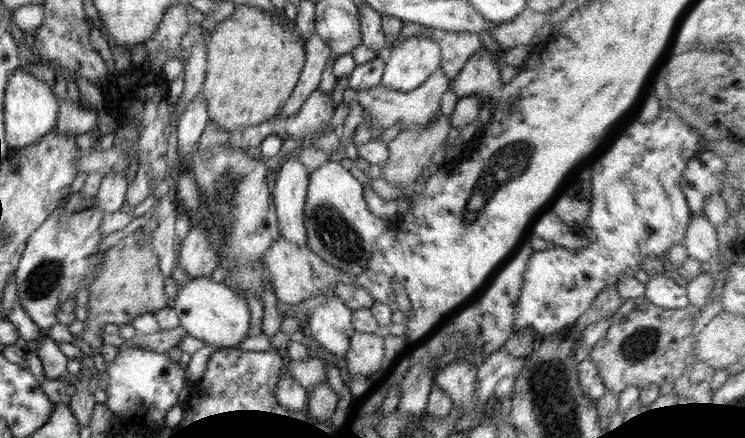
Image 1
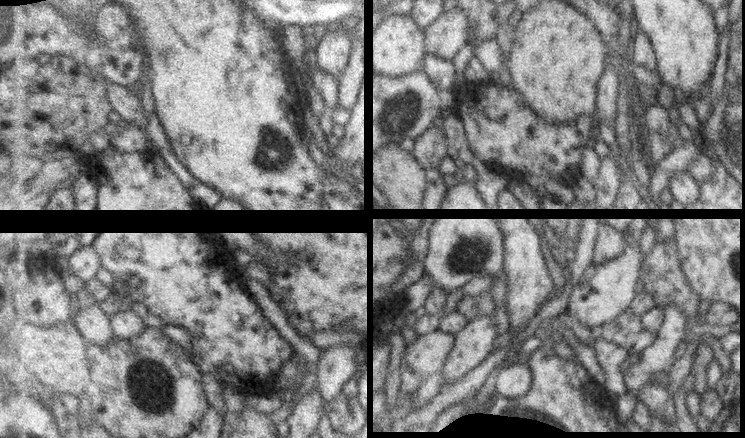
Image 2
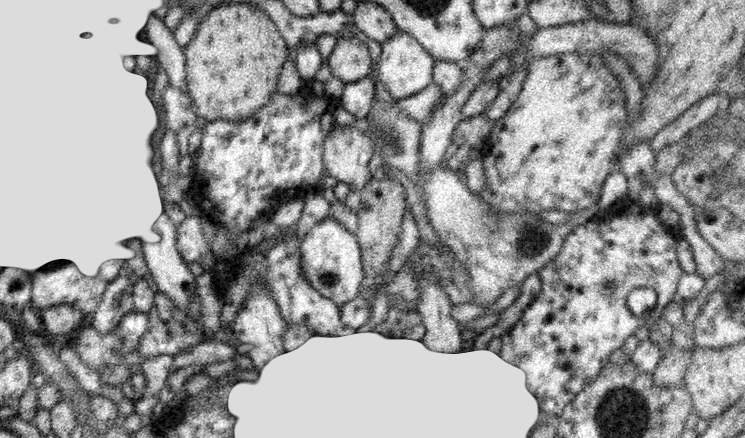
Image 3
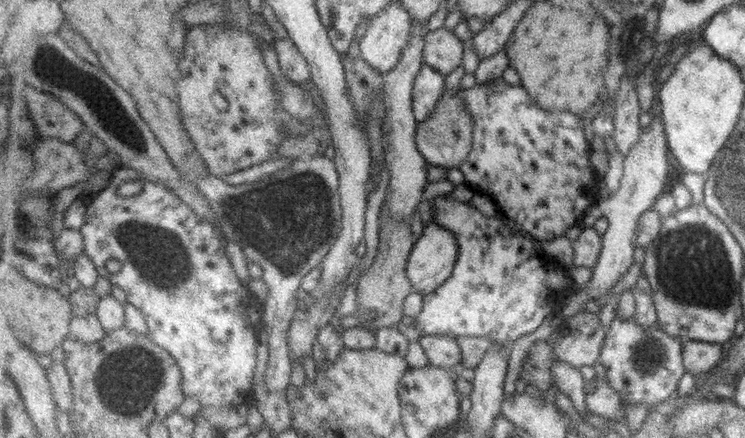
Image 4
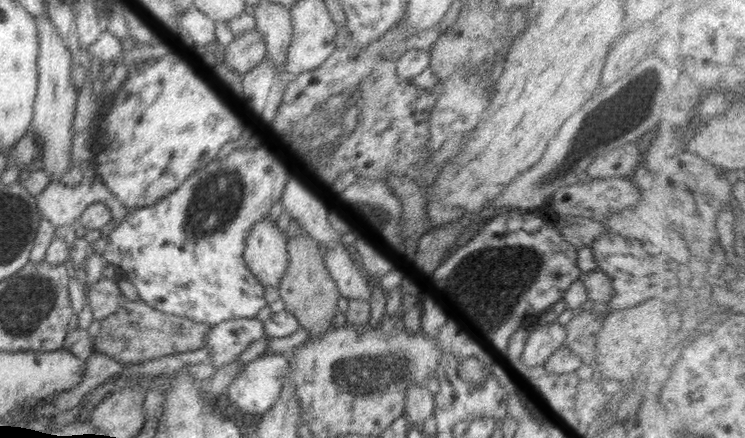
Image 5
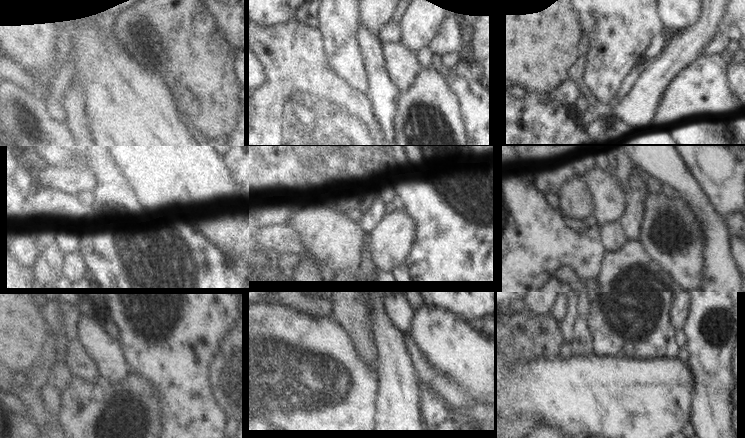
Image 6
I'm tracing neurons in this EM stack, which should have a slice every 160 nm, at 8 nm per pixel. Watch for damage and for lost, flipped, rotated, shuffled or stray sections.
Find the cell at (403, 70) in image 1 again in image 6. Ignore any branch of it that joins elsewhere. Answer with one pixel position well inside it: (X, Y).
(338, 15)

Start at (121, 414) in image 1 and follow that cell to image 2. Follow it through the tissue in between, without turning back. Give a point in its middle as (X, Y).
(658, 357)

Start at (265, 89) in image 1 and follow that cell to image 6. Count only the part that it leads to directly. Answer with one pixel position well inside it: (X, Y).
(536, 36)

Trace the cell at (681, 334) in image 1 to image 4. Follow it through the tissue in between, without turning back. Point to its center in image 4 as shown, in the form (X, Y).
(119, 385)

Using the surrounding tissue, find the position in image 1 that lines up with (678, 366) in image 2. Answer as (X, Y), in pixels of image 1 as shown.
(118, 374)

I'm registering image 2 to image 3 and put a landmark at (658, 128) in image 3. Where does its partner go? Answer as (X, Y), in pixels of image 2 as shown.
(127, 86)

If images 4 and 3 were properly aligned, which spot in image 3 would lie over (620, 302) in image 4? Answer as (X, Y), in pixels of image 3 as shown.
(147, 282)

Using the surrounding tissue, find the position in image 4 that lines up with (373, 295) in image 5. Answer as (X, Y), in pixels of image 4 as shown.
(310, 316)

